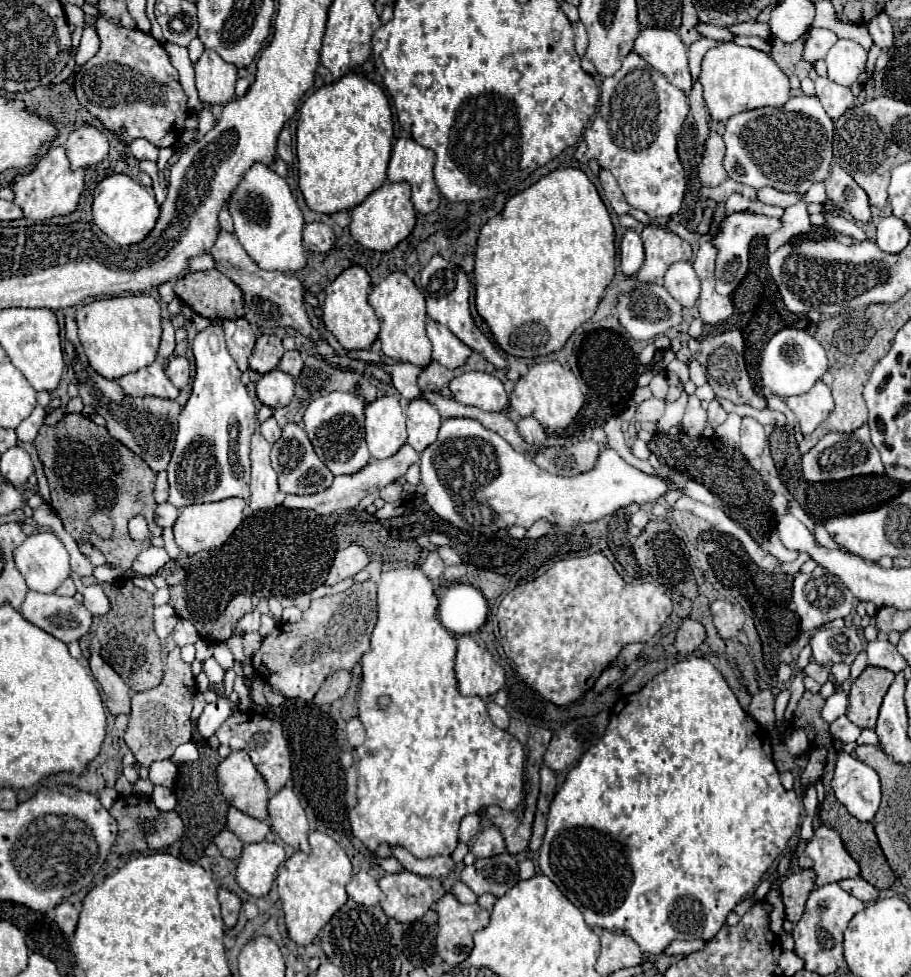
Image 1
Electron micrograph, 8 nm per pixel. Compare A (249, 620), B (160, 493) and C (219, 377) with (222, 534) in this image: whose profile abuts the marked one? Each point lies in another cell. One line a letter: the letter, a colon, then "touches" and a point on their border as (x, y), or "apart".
A: apart
B: apart
C: touches (215, 501)

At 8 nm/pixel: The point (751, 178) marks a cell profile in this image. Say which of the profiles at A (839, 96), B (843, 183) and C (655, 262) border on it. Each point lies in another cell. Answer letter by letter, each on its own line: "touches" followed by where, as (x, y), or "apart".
A: touches (824, 108)
B: touches (830, 172)
C: apart

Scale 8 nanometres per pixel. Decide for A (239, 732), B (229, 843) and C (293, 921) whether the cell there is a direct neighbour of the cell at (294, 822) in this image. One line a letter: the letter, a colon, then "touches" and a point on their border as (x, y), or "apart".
A: touches (279, 790)
B: apart
C: touches (308, 844)

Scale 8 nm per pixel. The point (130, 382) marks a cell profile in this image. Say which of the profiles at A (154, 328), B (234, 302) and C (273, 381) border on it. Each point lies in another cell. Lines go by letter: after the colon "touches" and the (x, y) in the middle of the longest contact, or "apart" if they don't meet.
A: touches (137, 370)
B: apart
C: apart

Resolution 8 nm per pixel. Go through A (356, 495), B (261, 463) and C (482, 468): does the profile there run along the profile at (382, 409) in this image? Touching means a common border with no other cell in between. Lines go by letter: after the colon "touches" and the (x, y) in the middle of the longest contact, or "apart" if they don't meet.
A: touches (390, 456)
B: apart
C: apart

